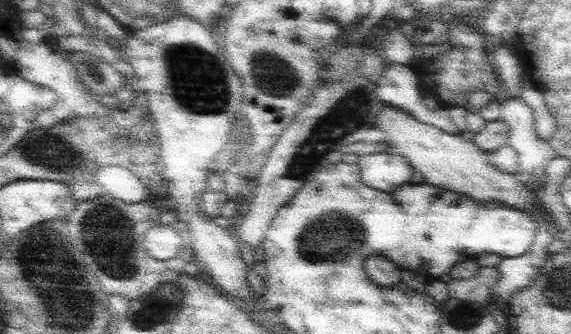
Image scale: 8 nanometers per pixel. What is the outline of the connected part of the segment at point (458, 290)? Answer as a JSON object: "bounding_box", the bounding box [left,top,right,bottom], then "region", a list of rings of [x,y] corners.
{"bounding_box":[446,266,500,305],"region":[[[497,266],[480,267],[478,273],[470,279],[447,278],[446,289],[450,298],[478,302],[488,305],[495,298],[492,296],[492,286],[500,276]]]}

